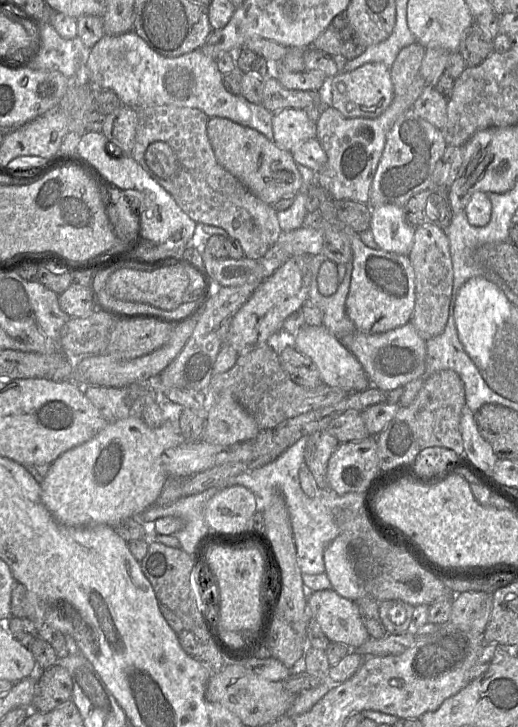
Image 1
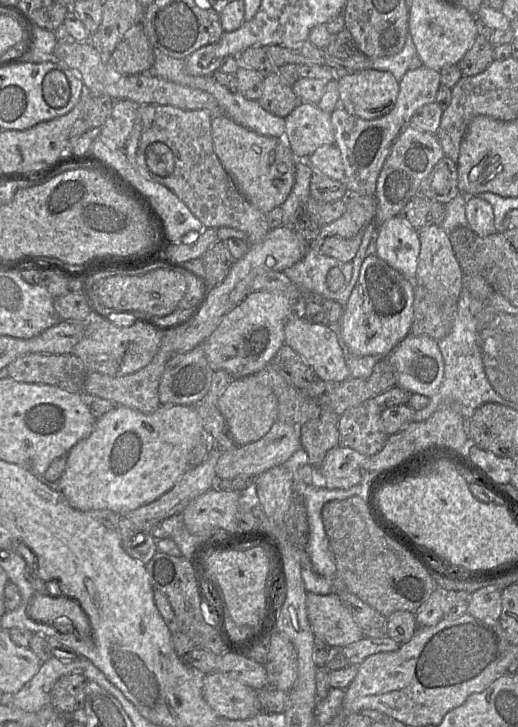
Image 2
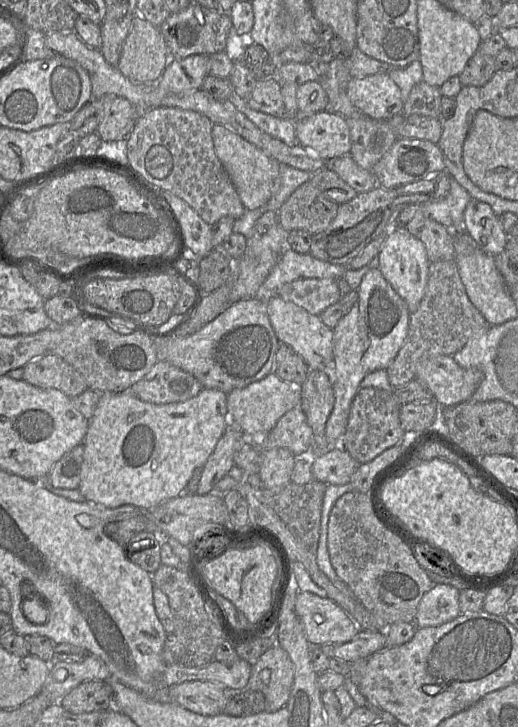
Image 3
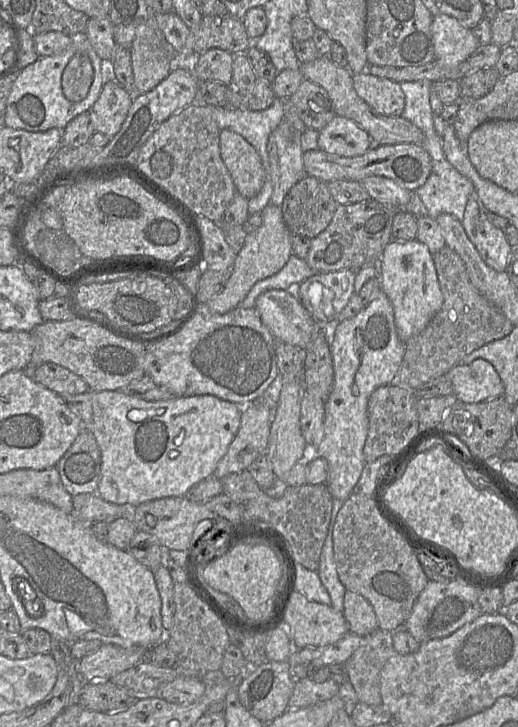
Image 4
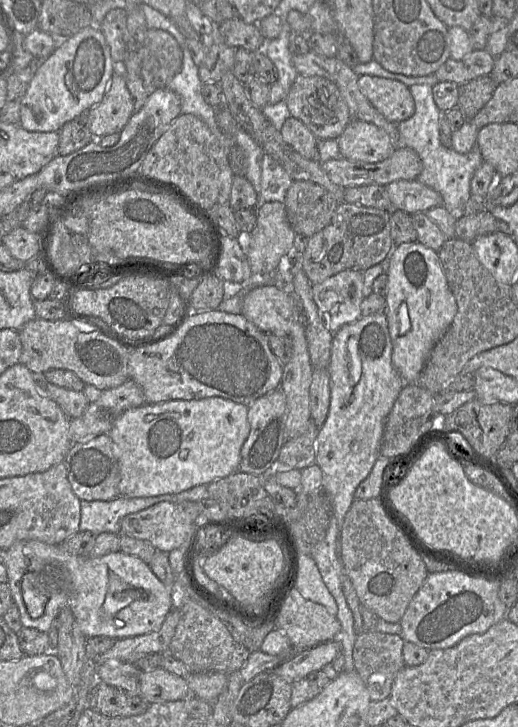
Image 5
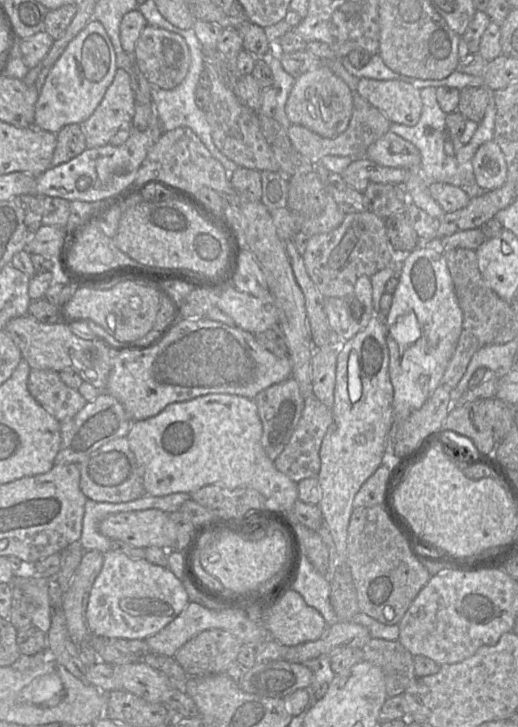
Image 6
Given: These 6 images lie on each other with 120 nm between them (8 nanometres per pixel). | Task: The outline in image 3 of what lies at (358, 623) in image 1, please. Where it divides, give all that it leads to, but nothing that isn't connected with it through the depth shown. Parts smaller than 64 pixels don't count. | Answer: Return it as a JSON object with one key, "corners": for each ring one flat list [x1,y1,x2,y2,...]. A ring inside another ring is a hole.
{"corners":[[310,592,297,593,295,611,312,647,348,642,361,630,336,602]]}

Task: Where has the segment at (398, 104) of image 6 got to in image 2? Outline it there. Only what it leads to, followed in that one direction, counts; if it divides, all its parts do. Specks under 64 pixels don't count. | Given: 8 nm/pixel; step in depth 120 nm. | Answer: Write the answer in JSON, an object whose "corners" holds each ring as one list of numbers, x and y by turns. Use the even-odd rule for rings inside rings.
{"corners":[[373,68,337,77,339,106,365,120,380,118,394,107,399,82,388,71]]}

